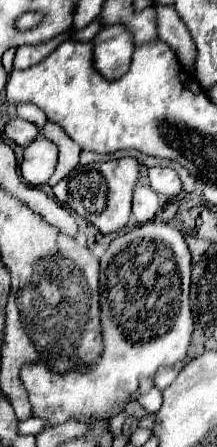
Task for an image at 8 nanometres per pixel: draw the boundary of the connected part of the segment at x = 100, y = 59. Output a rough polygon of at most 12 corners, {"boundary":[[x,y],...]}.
{"boundary":[[124,25],[94,37],[94,69],[118,79],[130,67],[132,35]]}

